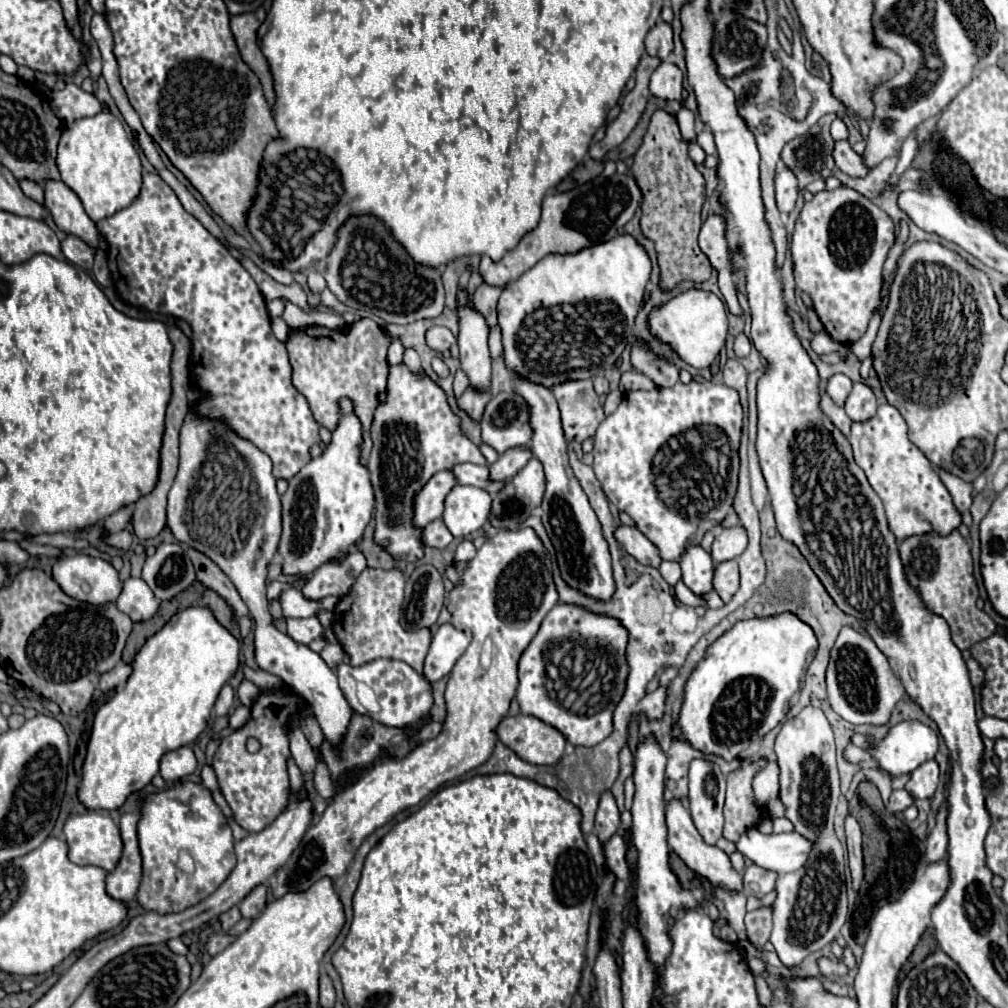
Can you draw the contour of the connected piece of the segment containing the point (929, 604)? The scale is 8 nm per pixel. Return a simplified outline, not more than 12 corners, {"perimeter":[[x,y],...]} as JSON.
{"perimeter":[[955,530],[899,544],[909,584],[953,644],[995,632],[975,606],[971,552]]}

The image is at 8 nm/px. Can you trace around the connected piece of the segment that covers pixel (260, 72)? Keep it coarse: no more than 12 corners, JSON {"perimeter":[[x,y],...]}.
{"perimeter":[[253,14],[231,18],[245,64],[259,76],[267,104],[275,106],[273,76],[257,44]]}

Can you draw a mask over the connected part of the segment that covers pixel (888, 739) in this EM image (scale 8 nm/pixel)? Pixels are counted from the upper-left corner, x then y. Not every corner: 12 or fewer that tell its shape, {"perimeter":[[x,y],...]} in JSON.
{"perimeter":[[903,720],[867,752],[897,778],[937,754],[937,734]]}

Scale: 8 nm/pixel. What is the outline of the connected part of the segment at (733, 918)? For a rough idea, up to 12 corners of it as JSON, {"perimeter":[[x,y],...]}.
{"perimeter":[[715,890],[715,896],[725,902],[727,920],[745,940],[745,896]]}

